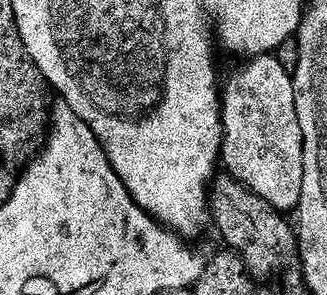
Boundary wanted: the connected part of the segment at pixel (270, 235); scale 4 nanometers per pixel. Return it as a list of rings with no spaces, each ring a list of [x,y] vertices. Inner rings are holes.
[[[219,174],[209,185],[209,216],[213,228],[223,235],[223,244],[243,260],[252,277],[271,276],[282,264],[295,264],[299,251],[299,237],[290,219],[276,212],[269,202],[257,198],[243,184],[231,176]]]

